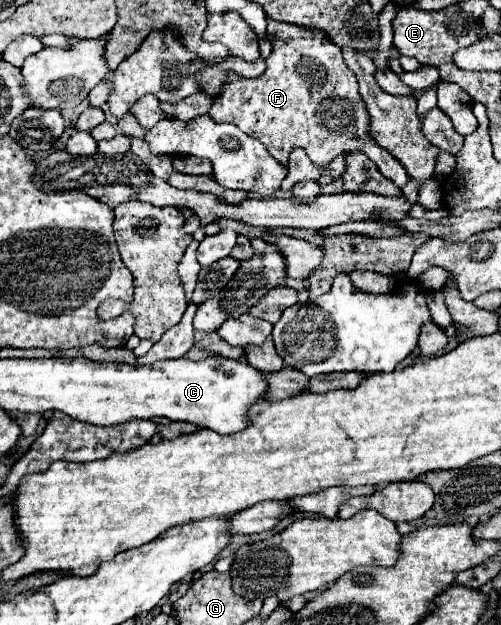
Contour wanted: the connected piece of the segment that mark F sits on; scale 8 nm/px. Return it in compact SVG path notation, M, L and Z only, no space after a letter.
M269 17L266 20L266 33L272 43L272 53L265 59L266 71L256 79L246 79L246 77L238 77L236 73L230 73L218 97L214 97L214 103L208 115L216 123L232 123L238 129L242 129L246 135L258 139L268 149L268 153L280 163L288 161L290 149L302 147L306 149L310 161L316 167L326 169L338 155L348 153L352 149L360 149L376 163L376 167L384 177L388 177L396 187L404 187L408 181L408 175L400 165L400 161L396 161L386 149L376 145L376 141L370 137L370 117L368 117L366 105L358 93L356 77L346 67L338 45L318 29L314 31L310 27L274 21Z

